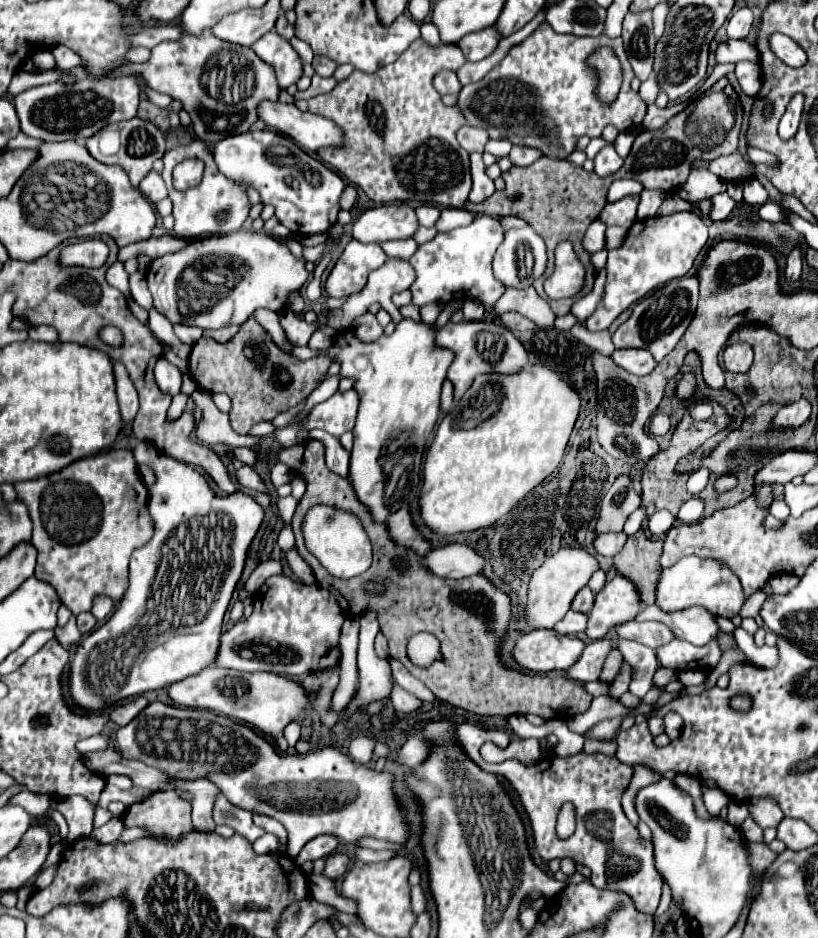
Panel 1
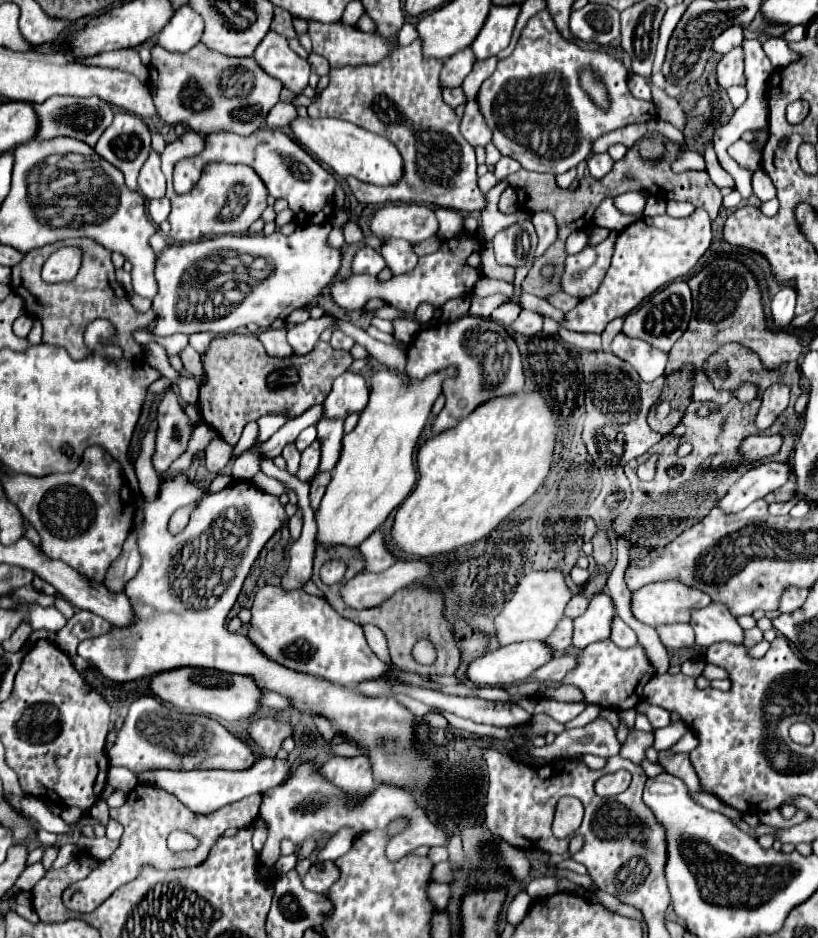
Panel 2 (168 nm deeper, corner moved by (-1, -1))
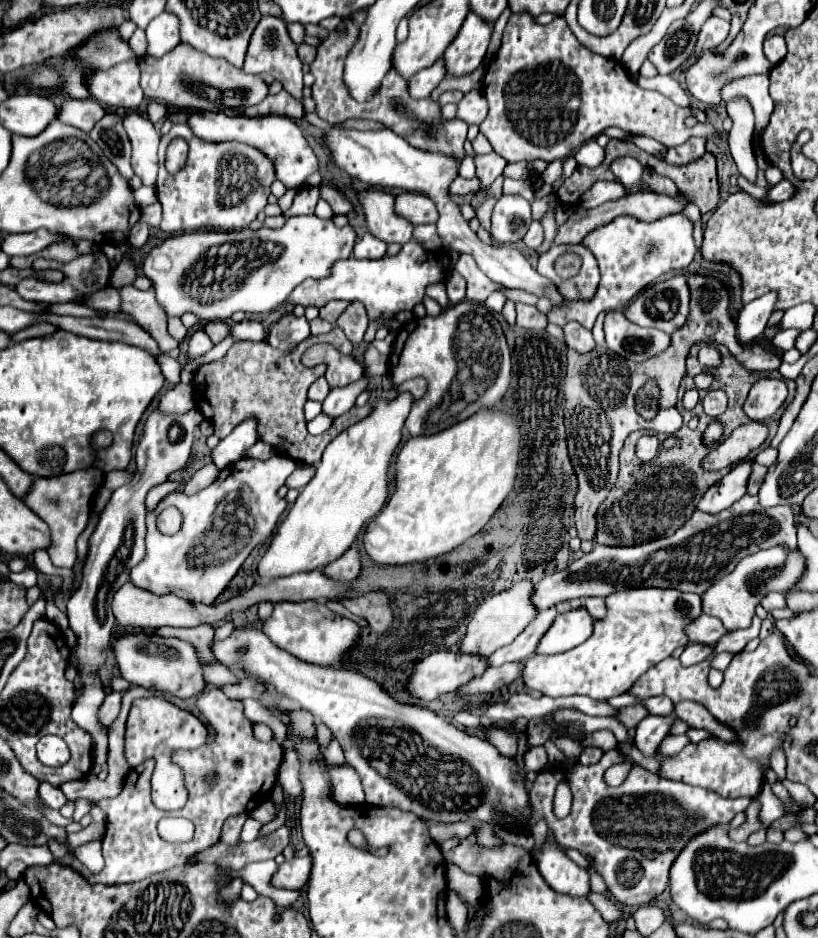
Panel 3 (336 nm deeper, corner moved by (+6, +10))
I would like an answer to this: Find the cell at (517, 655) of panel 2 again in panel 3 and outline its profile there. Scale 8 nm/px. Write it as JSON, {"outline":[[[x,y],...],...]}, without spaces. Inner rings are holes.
{"outline":[[[442,649],[416,663],[414,673],[408,681],[408,689],[412,695],[430,701],[436,699],[440,693],[448,693],[448,691],[456,691],[458,687],[464,687],[466,683],[470,683],[470,679],[480,677],[486,669],[488,669],[488,657],[466,655],[466,653],[460,655],[458,649]]]}

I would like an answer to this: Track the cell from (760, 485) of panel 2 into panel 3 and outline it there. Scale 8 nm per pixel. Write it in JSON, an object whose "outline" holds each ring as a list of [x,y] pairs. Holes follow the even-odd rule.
{"outline":[[[754,461],[738,463],[728,475],[724,475],[718,483],[714,483],[700,499],[698,509],[704,513],[718,513],[740,501],[746,495],[748,479],[752,475],[752,463]]]}

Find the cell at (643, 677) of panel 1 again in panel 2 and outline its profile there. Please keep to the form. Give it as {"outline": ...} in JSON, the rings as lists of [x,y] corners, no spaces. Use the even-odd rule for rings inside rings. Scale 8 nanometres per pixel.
{"outline":[[[615,616],[611,622],[611,640],[621,648],[629,648],[637,642],[637,636],[619,616]]]}

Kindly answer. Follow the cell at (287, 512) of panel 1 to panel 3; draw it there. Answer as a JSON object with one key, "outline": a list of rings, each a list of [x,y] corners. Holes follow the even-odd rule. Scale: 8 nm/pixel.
{"outline":[[[314,467],[296,469],[296,471],[286,479],[286,487],[288,487],[288,489],[302,489],[302,487],[306,487],[306,483],[312,479],[312,475],[314,475]]]}

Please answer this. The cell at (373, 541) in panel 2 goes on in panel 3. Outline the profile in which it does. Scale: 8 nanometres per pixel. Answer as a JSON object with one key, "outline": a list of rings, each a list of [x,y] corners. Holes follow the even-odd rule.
{"outline":[[[352,545],[344,555],[340,555],[336,561],[328,563],[324,569],[324,575],[334,577],[338,581],[352,581],[360,575],[362,571],[362,559],[358,553],[358,547]]]}

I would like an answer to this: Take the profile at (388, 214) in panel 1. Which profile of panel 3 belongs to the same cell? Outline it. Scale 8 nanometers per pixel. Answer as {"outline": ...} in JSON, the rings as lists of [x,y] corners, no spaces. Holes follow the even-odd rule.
{"outline":[[[416,191],[398,193],[396,201],[394,201],[394,211],[396,211],[396,215],[408,219],[412,225],[436,223],[436,219],[438,219],[434,201],[428,195],[416,193]]]}

